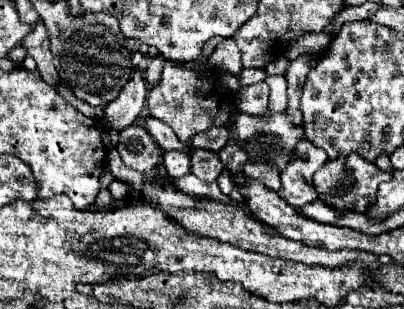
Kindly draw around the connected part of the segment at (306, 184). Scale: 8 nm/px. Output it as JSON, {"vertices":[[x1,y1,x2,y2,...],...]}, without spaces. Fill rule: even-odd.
{"vertices":[[303,139,299,141,295,149,295,159,289,163,289,167,281,173,281,189,277,191,279,197,283,197,291,207,301,209,303,205,309,205,317,201,313,175,319,167,327,163,327,153,319,147,315,147,311,141]]}

